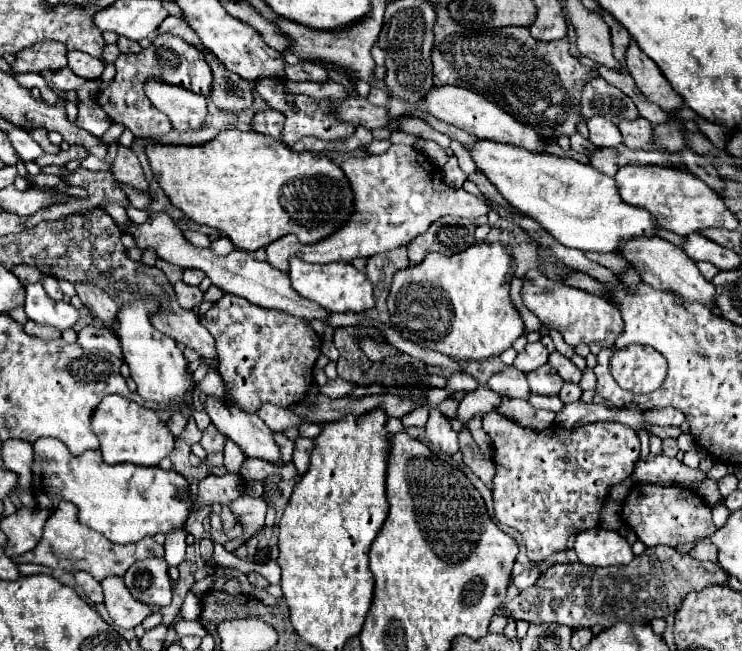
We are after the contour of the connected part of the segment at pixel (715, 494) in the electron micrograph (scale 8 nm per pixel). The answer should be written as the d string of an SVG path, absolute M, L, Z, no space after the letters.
M705 480L705 482L699 486L699 490L701 490L701 492L697 492L697 494L705 500L705 504L707 504L709 508L717 506L719 502L723 502L723 498L721 498L721 494L719 494L719 490L717 490L717 482L715 482L715 480Z

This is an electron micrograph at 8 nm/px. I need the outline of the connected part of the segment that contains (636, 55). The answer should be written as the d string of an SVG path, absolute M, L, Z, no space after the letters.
M635 40L629 42L629 48L625 52L625 70L633 76L641 94L657 106L661 106L663 110L673 112L675 108L683 106L681 96L671 88L657 64L639 50Z

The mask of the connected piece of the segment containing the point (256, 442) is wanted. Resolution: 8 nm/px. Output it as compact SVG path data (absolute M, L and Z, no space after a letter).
M207 396L203 404L211 424L229 440L237 442L247 458L261 458L273 462L279 458L279 448L273 442L273 430L255 414L241 412L223 398Z

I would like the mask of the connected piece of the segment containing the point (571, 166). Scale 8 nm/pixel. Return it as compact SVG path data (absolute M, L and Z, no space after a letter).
M477 140L475 144L467 144L465 150L469 150L475 166L479 172L487 176L487 180L499 190L499 194L517 210L537 220L557 242L569 248L577 248L583 252L613 252L619 254L617 246L633 236L653 236L653 226L659 226L651 214L645 208L629 206L621 200L617 182L603 172L597 172L589 164L575 162L571 158L559 158L555 154L533 154L525 148L509 146L509 144L497 144L491 140Z

